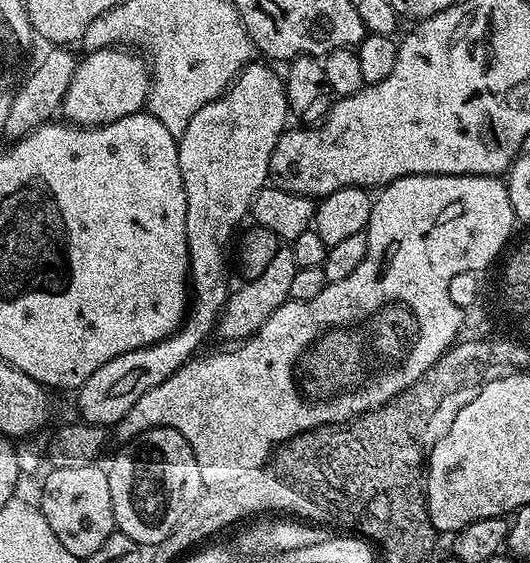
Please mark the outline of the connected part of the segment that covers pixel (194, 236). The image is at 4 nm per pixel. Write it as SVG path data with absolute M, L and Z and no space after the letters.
M252 60L241 71L238 78L227 87L220 98L214 98L205 108L201 108L189 120L185 132L178 138L179 163L181 164L181 180L185 184L185 232L187 233L187 247L191 272L189 275L190 306L183 319L183 325L167 338L154 342L151 346L137 348L133 352L125 352L109 364L97 368L85 380L83 386L78 387L79 414L82 421L104 428L114 427L122 420L149 392L149 388L157 388L173 372L177 372L186 362L196 357L199 345L216 329L219 316L223 312L223 305L227 303L229 285L227 286L227 241L231 233L239 226L239 221L245 219L251 212L251 201L255 199L261 187L268 185L271 174L271 153L284 130L289 126L289 111L287 109L287 88L284 79L274 70L274 65L263 60Z

